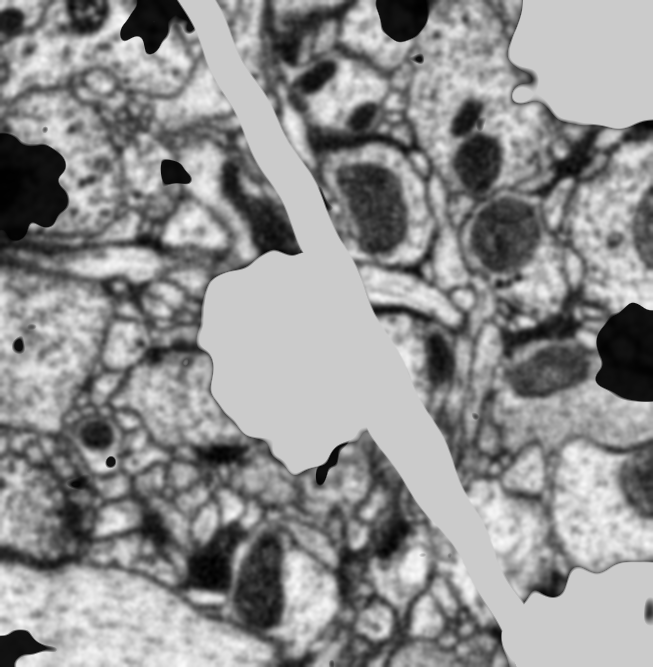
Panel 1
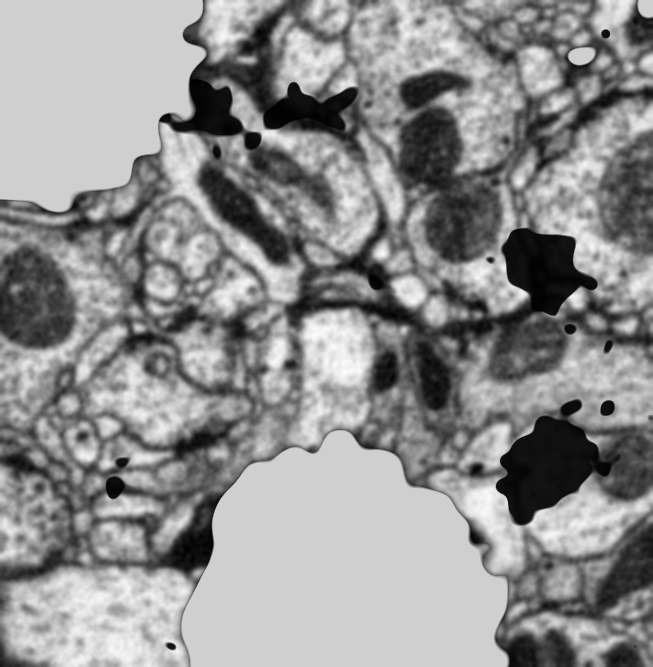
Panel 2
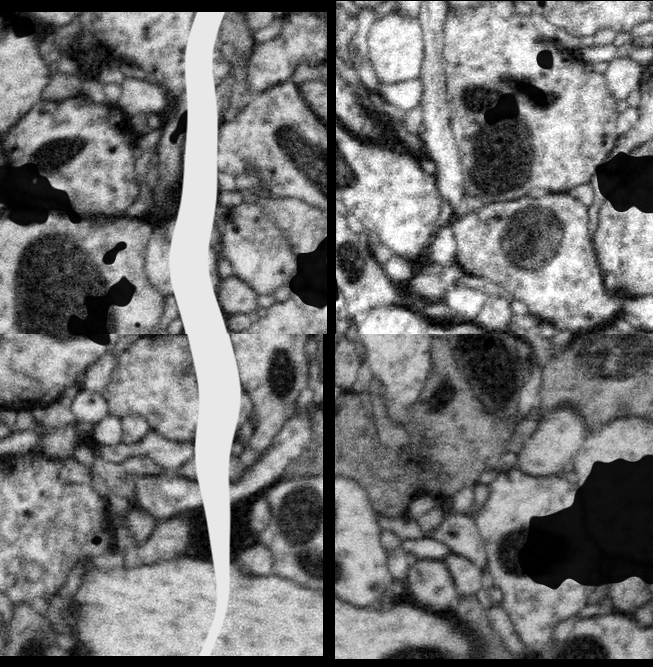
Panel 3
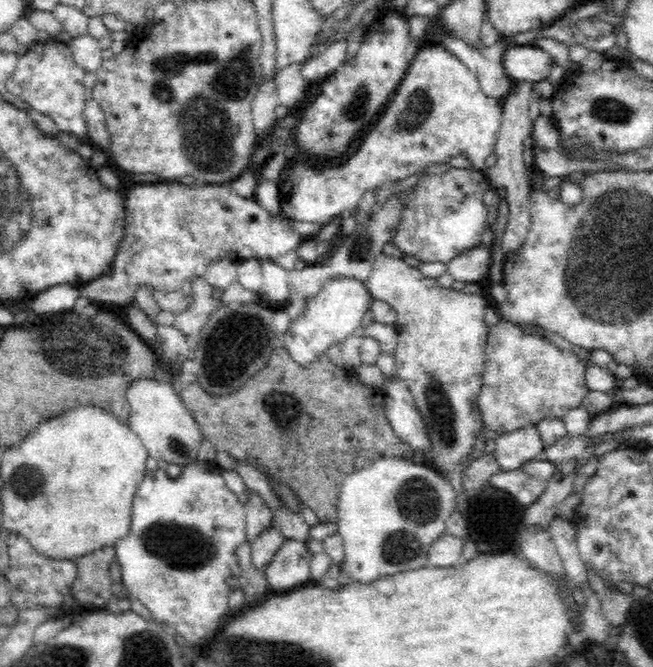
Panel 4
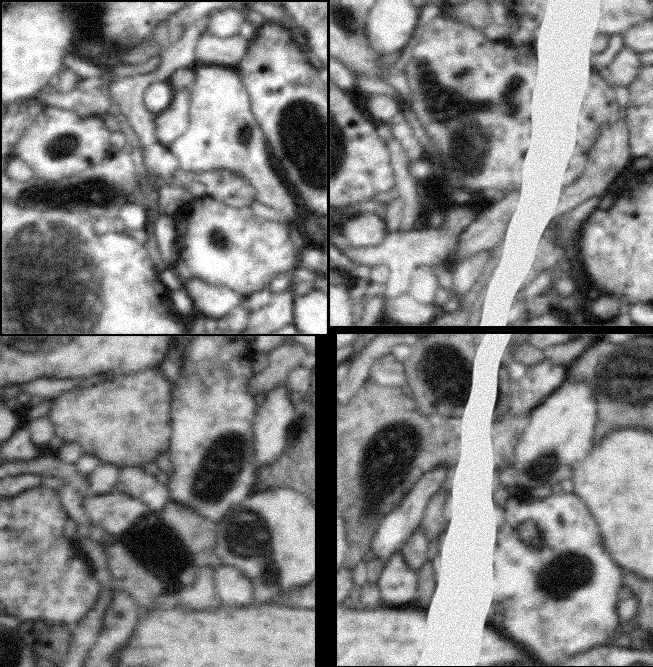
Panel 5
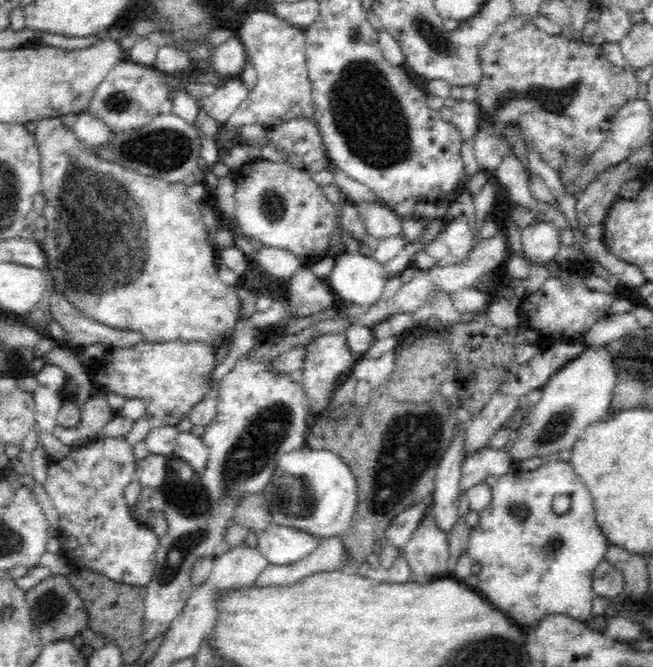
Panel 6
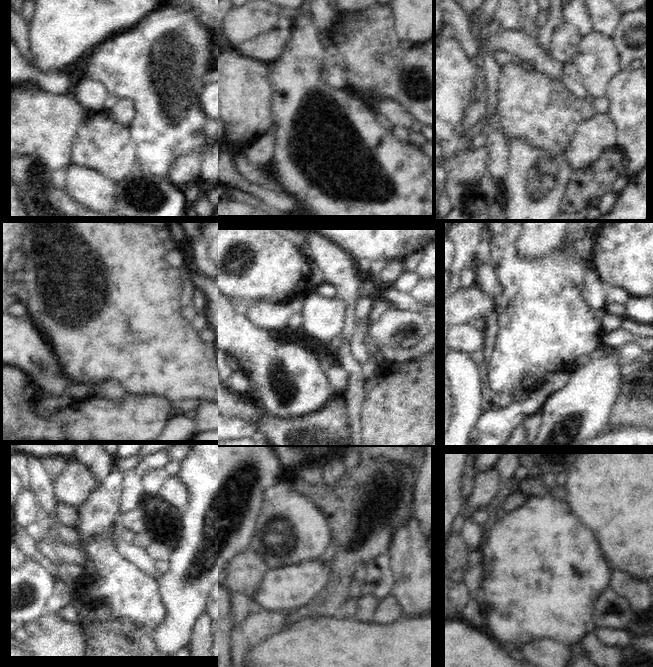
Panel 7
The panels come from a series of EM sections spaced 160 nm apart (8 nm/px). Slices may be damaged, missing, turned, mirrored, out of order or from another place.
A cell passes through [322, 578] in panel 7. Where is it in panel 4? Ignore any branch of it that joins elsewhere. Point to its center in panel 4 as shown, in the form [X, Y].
[446, 551]

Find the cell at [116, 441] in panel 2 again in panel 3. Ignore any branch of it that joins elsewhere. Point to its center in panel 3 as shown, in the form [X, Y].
[170, 455]

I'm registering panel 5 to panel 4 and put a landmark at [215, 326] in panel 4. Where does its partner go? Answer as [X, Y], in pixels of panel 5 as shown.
[470, 349]

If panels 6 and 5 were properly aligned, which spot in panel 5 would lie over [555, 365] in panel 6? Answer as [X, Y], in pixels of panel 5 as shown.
[550, 389]

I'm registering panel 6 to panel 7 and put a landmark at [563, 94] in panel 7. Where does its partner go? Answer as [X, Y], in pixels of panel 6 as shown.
[612, 77]

